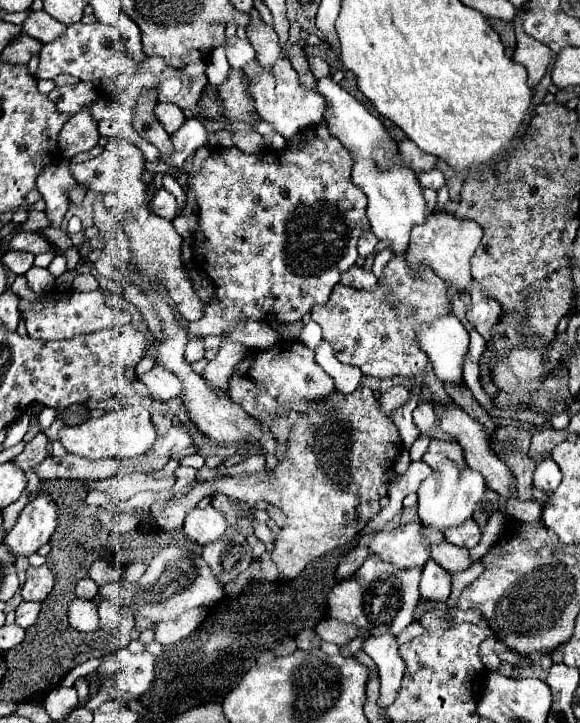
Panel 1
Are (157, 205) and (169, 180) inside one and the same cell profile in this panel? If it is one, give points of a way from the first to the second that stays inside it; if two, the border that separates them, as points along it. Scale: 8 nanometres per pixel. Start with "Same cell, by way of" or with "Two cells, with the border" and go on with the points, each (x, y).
Two cells, with the border (163, 188), (166, 189), (166, 191), (172, 193), (172, 195), (175, 195), (177, 197), (177, 214)

